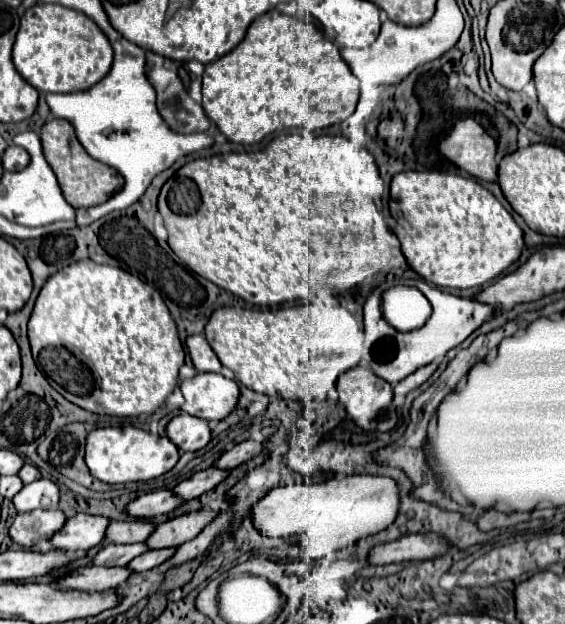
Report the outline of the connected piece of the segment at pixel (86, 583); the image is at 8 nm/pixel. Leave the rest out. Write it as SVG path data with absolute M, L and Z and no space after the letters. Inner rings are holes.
M78 566L72 568L72 574L56 582L62 590L78 592L106 592L114 590L128 580L132 572L128 568L102 568L102 566Z

